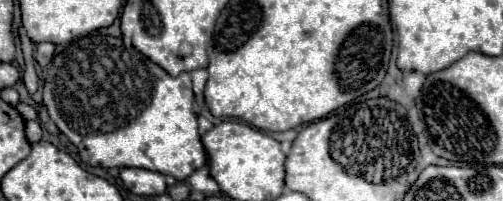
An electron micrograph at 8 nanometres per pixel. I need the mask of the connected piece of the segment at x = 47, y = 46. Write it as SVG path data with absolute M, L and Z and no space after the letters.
M38 43L36 47L36 61L46 67L54 57L54 45L52 43Z

